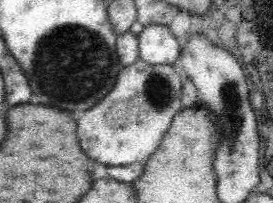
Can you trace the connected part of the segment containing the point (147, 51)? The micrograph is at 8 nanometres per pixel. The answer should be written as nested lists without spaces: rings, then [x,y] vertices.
[[[149,25],[138,34],[139,58],[150,65],[171,65],[180,58],[180,43],[168,25]]]

